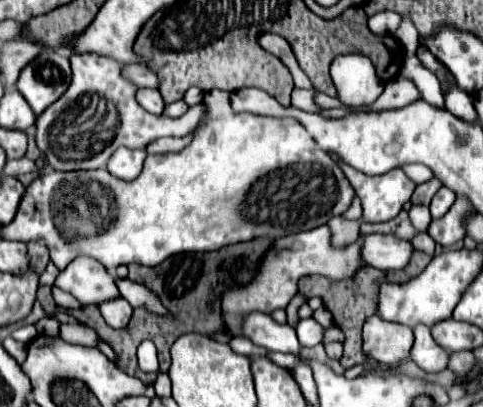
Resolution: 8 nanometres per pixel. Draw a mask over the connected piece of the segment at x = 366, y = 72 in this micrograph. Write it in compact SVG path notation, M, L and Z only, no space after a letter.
M337 56L331 64L331 78L339 100L347 106L363 106L375 102L383 92L375 66L367 56Z

